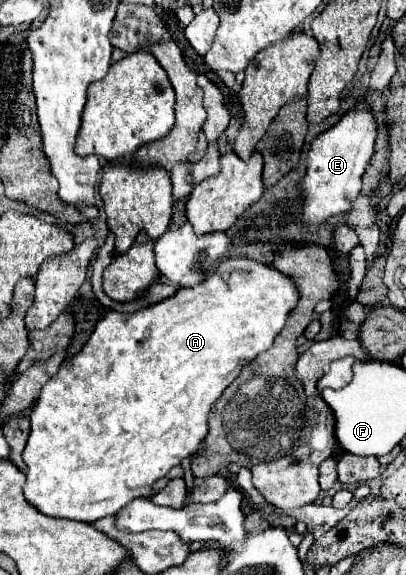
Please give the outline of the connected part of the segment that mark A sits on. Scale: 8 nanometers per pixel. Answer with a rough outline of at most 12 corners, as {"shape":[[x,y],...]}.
{"shape":[[275,268],[109,310],[41,388],[45,516],[117,514],[193,454],[297,304]]}

